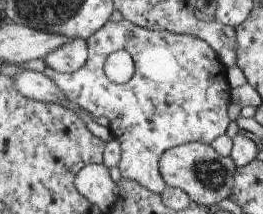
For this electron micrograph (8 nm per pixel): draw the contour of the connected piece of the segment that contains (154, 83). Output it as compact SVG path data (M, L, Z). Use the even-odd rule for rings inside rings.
M126 18L108 22L87 42L89 58L82 69L71 74L61 74L47 66L46 75L56 82L70 102L76 103L91 116L104 116L110 121L108 128L121 145L118 167L122 177L137 181L144 187L162 194L168 186L161 172L161 157L164 152L192 142L210 145L214 139L222 137L228 131L235 110L231 101L232 89L228 79L225 79L227 65L204 38L194 34L173 34L146 29ZM120 50L130 53L136 66L132 79L123 84L111 80L105 70L107 59Z

